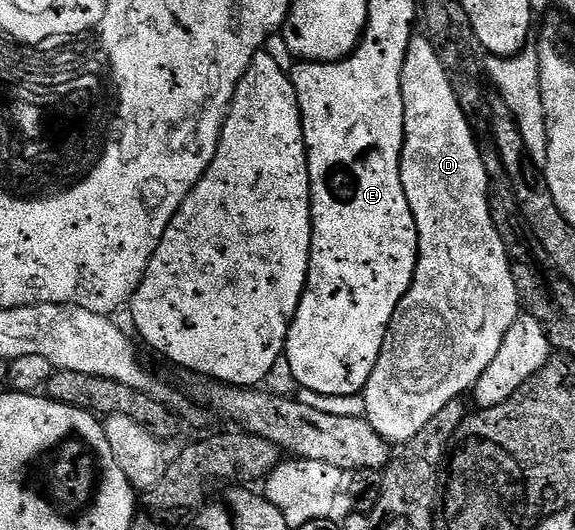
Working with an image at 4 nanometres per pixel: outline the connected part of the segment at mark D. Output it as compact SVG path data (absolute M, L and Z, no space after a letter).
M425 34L414 35L413 41L407 46L407 58L403 62L401 71L401 85L403 86L403 114L405 115L405 141L401 151L401 177L403 178L403 190L407 194L407 202L411 206L411 214L415 218L417 227L417 265L411 286L407 294L399 302L395 314L389 323L389 329L383 342L383 350L379 354L379 362L375 362L375 370L371 370L371 378L367 382L363 399L365 399L365 412L368 422L375 426L375 430L393 446L404 446L443 406L447 406L452 400L464 397L479 382L483 370L495 362L495 354L499 354L499 346L503 346L503 338L507 338L507 330L517 321L523 305L517 297L515 290L515 278L511 274L509 255L503 246L503 238L499 238L499 230L491 218L489 209L489 185L491 172L485 169L485 160L477 149L477 140L473 137L474 125L471 123L465 111L461 108L461 101L457 99L457 92L453 89L453 80L449 72L443 66L443 62L437 53L437 47L432 39Z

